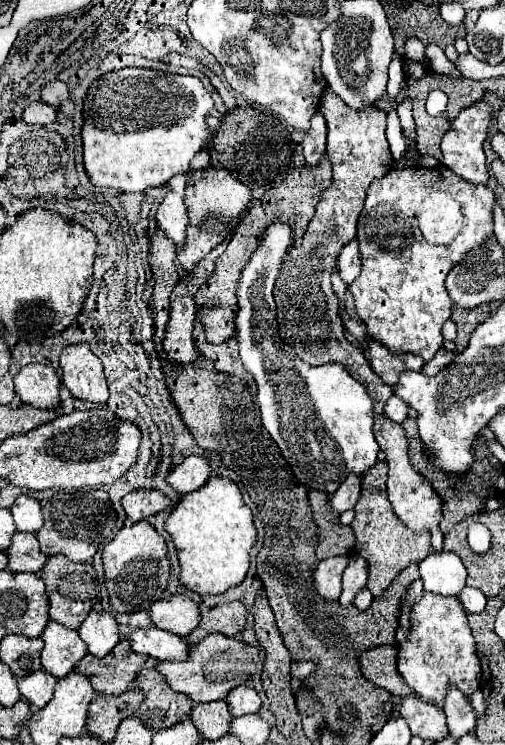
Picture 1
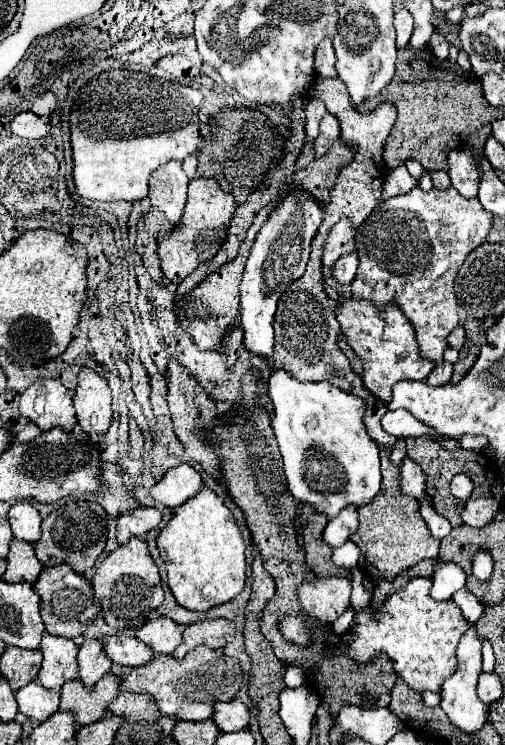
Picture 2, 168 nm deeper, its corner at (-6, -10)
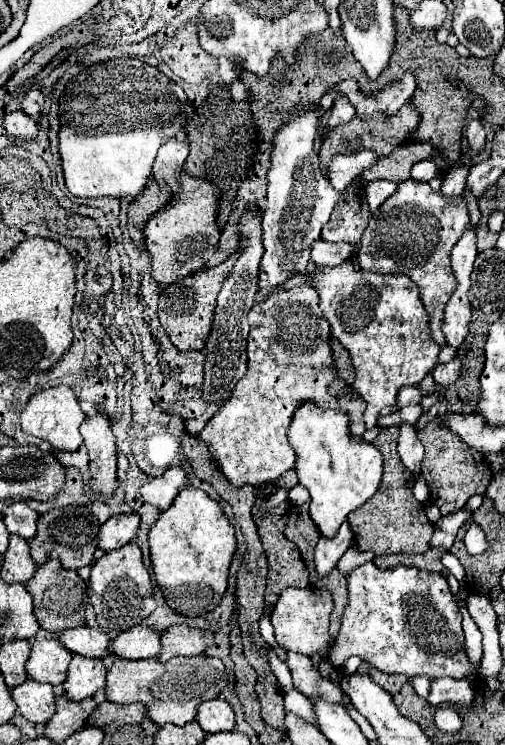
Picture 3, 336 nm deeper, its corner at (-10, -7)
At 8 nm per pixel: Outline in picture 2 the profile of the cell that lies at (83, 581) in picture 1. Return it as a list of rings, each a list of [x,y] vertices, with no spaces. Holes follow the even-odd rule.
[[[58,564],[44,568],[38,576],[38,580],[32,584],[34,592],[40,596],[40,616],[44,620],[46,632],[52,636],[64,636],[64,638],[76,638],[84,634],[86,626],[94,622],[100,614],[100,604],[94,602],[92,596],[92,584],[82,574],[72,572],[68,564]]]

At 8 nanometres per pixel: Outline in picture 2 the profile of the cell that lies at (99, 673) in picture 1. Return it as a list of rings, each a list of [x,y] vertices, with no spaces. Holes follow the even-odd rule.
[[[106,674],[96,686],[80,688],[80,680],[70,680],[60,692],[60,712],[72,712],[74,722],[80,726],[92,724],[106,714],[106,706],[118,696],[120,676]]]

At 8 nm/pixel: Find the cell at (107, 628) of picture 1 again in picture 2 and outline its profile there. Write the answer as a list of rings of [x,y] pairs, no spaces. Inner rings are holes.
[[[98,638],[86,640],[80,646],[76,662],[78,662],[78,678],[86,688],[92,688],[112,666],[110,660],[104,656],[104,650],[100,648]]]

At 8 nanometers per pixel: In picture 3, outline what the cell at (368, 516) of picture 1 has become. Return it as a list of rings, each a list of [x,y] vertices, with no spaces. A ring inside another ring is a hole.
[[[396,425],[386,427],[372,441],[384,455],[384,481],[380,491],[368,499],[360,509],[348,515],[352,525],[356,547],[362,551],[372,551],[374,555],[392,555],[392,553],[424,553],[430,549],[430,539],[434,533],[434,525],[428,521],[424,505],[414,499],[414,475],[406,469],[398,455],[398,433]]]

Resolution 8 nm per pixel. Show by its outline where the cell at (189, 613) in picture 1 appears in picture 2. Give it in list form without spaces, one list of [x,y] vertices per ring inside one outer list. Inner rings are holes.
[[[168,618],[150,620],[136,630],[136,640],[144,642],[154,654],[170,654],[180,644],[180,636],[182,628]]]

